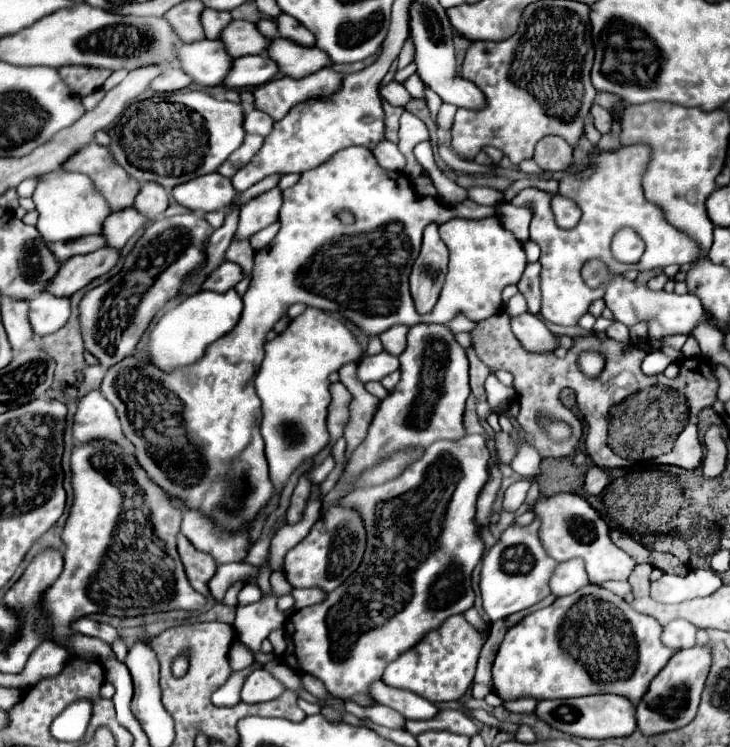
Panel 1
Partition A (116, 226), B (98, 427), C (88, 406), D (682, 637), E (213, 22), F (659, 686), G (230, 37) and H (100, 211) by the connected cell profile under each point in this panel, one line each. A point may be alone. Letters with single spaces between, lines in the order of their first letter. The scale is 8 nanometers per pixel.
A
B C
D
E
F
G
H

